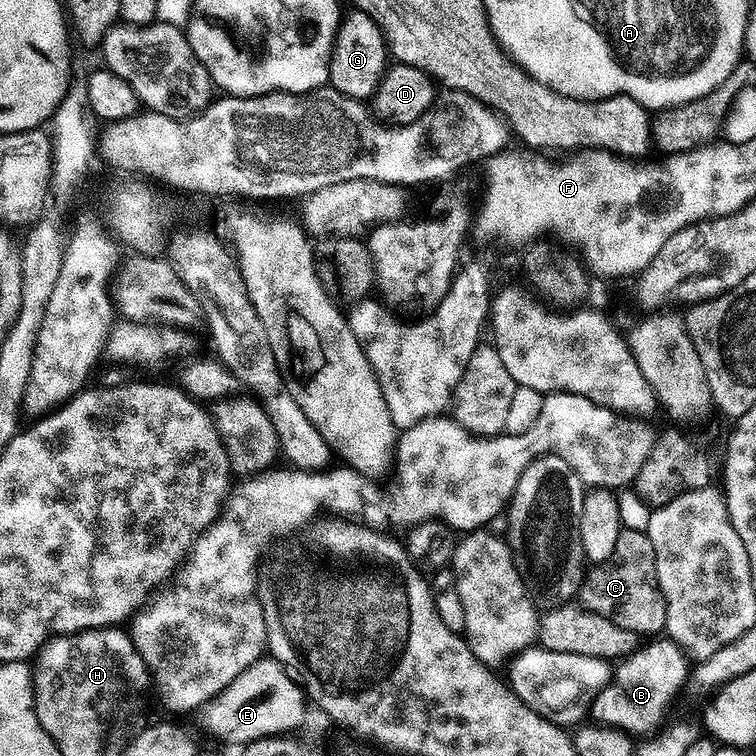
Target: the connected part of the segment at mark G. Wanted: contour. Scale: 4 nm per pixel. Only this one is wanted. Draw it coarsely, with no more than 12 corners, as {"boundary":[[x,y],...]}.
{"boundary":[[374,18],[343,19],[331,87],[361,102],[375,97],[390,49]]}

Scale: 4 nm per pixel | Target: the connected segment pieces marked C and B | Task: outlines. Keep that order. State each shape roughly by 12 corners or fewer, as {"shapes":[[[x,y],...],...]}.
{"shapes":[[[621,527],[578,600],[614,626],[663,633],[654,542]],[[672,640],[637,647],[590,704],[593,721],[651,737],[690,680]]]}

